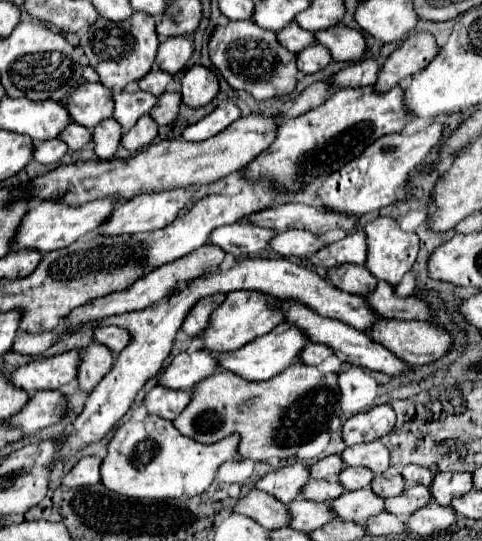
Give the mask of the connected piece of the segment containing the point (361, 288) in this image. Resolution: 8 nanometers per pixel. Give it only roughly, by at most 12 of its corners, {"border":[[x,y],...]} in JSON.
{"border":[[358,264],[328,270],[328,280],[342,292],[368,294],[374,276]]}

